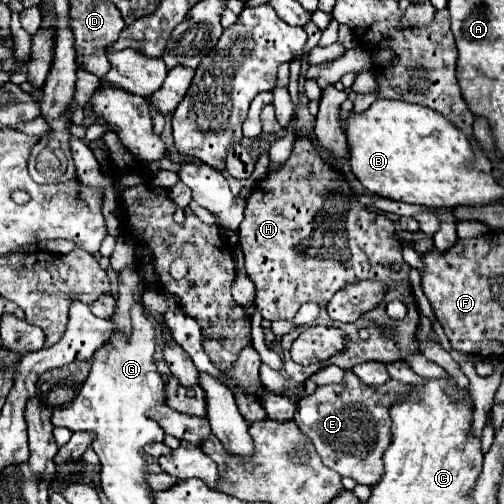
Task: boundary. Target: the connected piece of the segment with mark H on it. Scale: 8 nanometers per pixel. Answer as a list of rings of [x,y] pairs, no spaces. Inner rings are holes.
[[[297,139],[285,167],[281,167],[279,171],[269,171],[269,175],[265,179],[255,183],[253,193],[249,195],[247,205],[245,205],[245,219],[239,227],[239,247],[245,253],[245,269],[247,269],[247,275],[251,277],[251,281],[255,283],[255,289],[257,289],[255,303],[257,303],[259,313],[261,313],[263,319],[267,319],[267,321],[277,321],[277,319],[293,321],[293,317],[297,315],[301,303],[315,301],[321,307],[321,315],[311,325],[341,327],[349,335],[347,351],[343,351],[341,355],[329,359],[327,363],[315,363],[315,365],[309,365],[309,367],[301,367],[301,365],[293,363],[293,359],[289,359],[289,349],[287,347],[291,347],[293,339],[297,339],[297,335],[303,329],[307,329],[309,325],[295,327],[291,333],[287,333],[283,337],[283,361],[285,361],[285,373],[293,383],[303,385],[313,373],[317,373],[319,369],[323,369],[327,365],[337,365],[341,369],[353,369],[357,363],[363,363],[363,361],[395,363],[395,361],[403,361],[409,353],[419,353],[419,343],[417,343],[417,337],[415,337],[415,331],[419,327],[419,307],[415,303],[411,283],[409,283],[411,267],[401,257],[401,243],[395,237],[395,225],[391,221],[387,221],[383,215],[371,213],[363,205],[359,205],[359,201],[351,193],[349,183],[345,181],[343,173],[339,173],[333,167],[323,163],[323,159],[319,157],[313,141]],[[391,261],[397,261],[401,265],[399,273],[393,273],[389,269]],[[359,279],[381,279],[387,285],[385,301],[377,307],[377,323],[383,323],[391,331],[399,331],[397,339],[387,339],[387,335],[381,329],[377,329],[377,325],[373,325],[373,321],[357,321],[357,323],[345,325],[345,323],[333,323],[333,319],[327,315],[325,307],[327,307],[329,299],[343,285],[357,283]],[[389,301],[401,301],[407,307],[407,315],[399,323],[393,323],[393,319],[385,313],[385,305]],[[361,329],[367,329],[371,333],[371,335],[365,337],[365,341],[359,337]]]

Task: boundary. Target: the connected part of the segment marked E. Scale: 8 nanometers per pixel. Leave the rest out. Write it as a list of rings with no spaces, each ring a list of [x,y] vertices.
[[[345,371],[343,385],[317,387],[311,397],[303,397],[293,421],[313,441],[325,467],[333,469],[341,477],[351,477],[357,483],[373,487],[381,477],[381,471],[385,471],[381,455],[391,443],[389,407],[401,391],[405,391],[405,383],[401,381],[389,379],[377,389],[361,383],[353,371]]]

